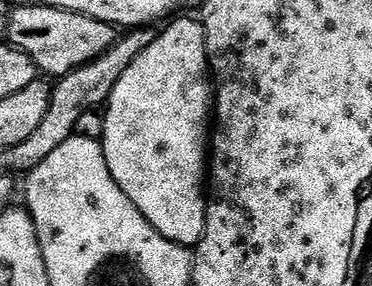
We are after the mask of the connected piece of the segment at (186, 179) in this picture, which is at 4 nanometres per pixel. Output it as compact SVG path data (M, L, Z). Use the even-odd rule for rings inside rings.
M175 18L167 29L121 74L121 82L105 105L103 156L119 188L152 226L180 246L198 244L207 225L205 181L209 176L209 121L213 116L213 84L209 79L205 30L198 19Z

